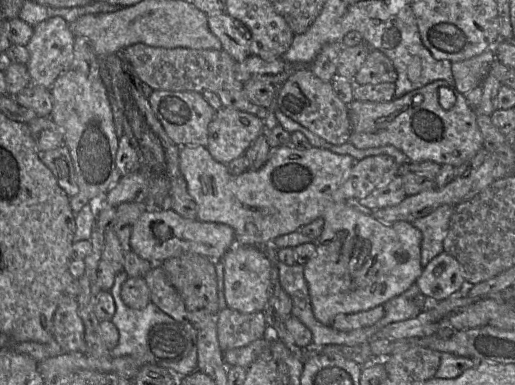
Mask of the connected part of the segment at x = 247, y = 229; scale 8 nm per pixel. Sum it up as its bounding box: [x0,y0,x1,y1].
[179,145,422,326]

